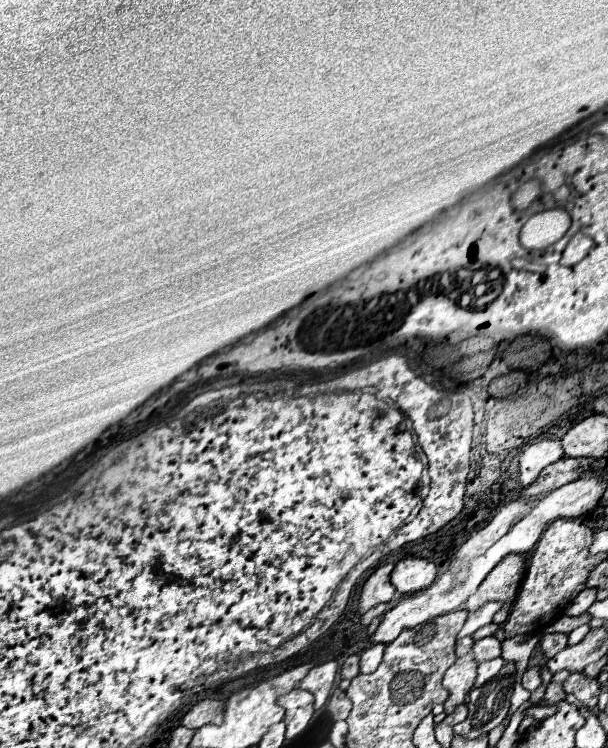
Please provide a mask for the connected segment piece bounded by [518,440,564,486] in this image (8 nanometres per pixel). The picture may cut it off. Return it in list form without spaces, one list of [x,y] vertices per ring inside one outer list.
[[[540,440],[530,444],[520,454],[520,462],[518,462],[520,484],[530,486],[538,478],[542,468],[546,468],[548,464],[554,464],[562,456],[564,456],[564,450],[560,446],[560,440]]]

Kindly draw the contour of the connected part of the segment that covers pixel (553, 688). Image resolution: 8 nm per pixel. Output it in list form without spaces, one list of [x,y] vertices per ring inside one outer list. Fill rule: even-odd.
[[[548,684],[546,686],[546,694],[544,694],[540,706],[554,706],[554,704],[558,704],[564,698],[566,698],[566,694],[562,690],[562,684]]]

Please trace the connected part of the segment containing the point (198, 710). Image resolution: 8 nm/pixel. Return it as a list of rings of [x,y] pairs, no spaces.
[[[206,698],[190,708],[190,712],[182,718],[182,726],[198,730],[204,724],[220,724],[222,720],[224,720],[224,702]]]

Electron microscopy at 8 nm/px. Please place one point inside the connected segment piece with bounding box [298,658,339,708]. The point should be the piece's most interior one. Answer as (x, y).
(319, 680)

